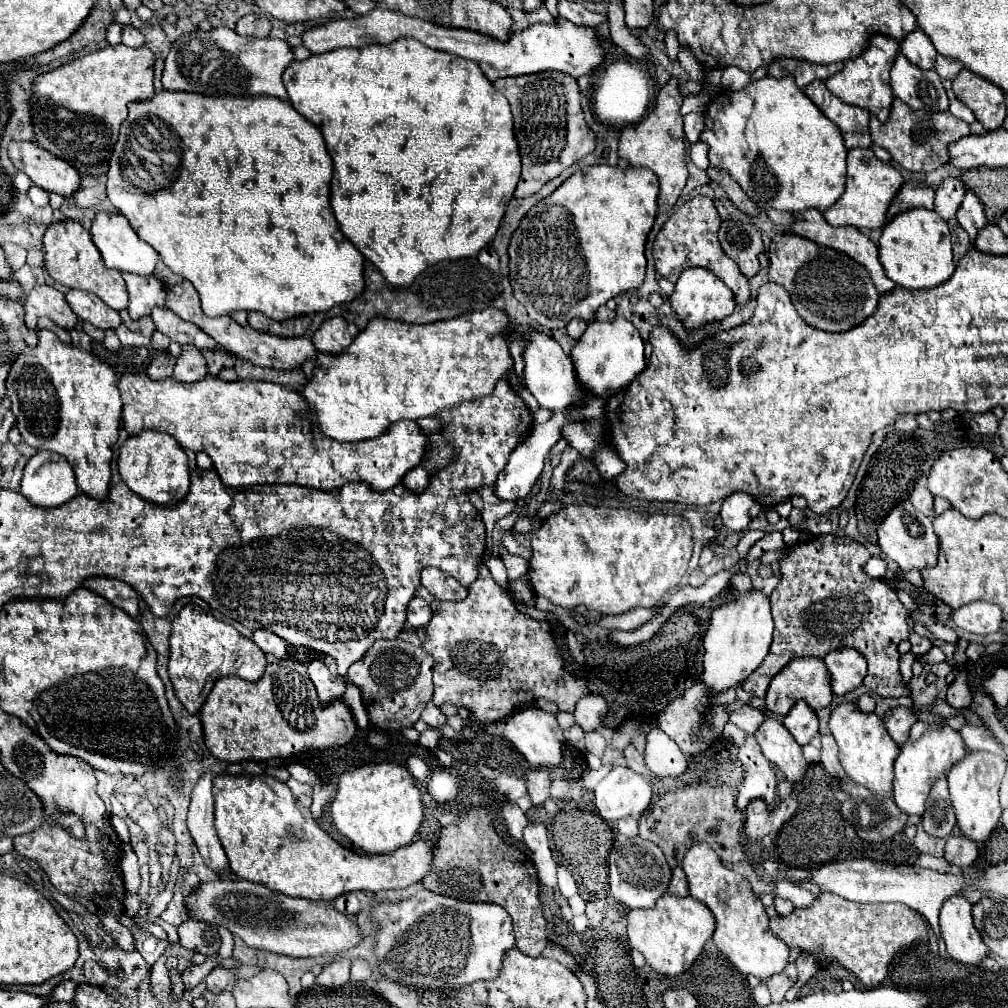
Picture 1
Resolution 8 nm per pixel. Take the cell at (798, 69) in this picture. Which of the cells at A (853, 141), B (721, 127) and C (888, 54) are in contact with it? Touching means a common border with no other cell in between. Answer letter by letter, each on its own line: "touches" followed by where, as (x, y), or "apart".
A: touches (814, 80)
B: touches (792, 79)
C: touches (835, 73)

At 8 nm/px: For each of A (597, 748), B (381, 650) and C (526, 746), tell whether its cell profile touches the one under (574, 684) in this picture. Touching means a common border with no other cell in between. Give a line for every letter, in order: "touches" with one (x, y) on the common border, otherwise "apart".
A: apart
B: touches (432, 670)
C: touches (516, 710)

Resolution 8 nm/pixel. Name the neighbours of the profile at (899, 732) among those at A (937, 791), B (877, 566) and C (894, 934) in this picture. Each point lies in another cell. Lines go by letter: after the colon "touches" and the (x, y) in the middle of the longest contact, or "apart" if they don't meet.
A: apart
B: apart
C: apart

